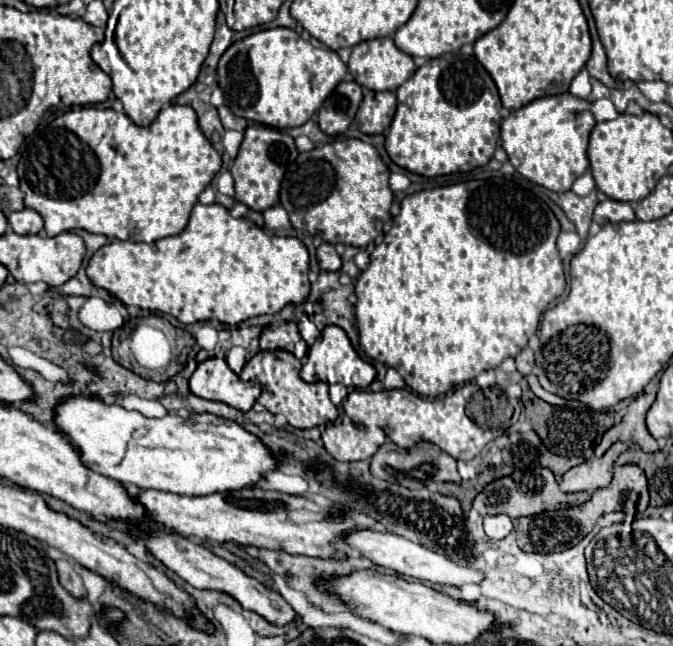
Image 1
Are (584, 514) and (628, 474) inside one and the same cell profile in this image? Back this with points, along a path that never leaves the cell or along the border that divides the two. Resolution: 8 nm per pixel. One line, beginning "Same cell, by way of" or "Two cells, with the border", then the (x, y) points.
Same cell, by way of (608, 495)

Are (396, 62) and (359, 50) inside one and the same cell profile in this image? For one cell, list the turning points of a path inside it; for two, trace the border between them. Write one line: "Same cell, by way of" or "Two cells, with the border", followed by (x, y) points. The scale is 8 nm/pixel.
Same cell, by way of (357, 63)

